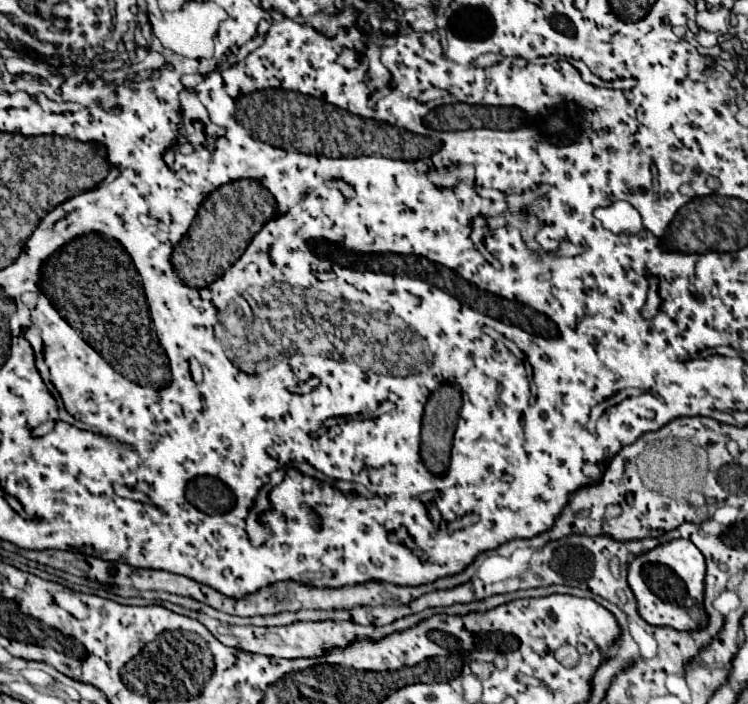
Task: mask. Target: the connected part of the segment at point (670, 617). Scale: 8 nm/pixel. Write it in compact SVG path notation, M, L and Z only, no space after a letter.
M672 539L628 561L628 585L636 597L638 615L656 627L674 627L690 631L706 625L702 609L706 563L694 543L686 539Z

